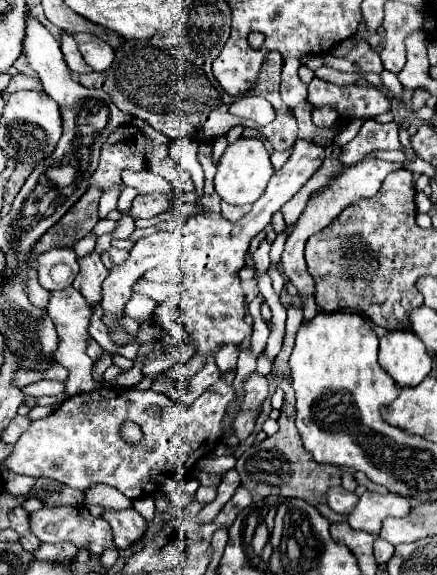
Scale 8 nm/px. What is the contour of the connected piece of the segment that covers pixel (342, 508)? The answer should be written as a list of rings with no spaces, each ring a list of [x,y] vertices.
[[[334,486],[332,490],[326,492],[326,504],[338,512],[338,514],[346,514],[348,510],[352,510],[352,506],[356,506],[356,494],[344,490],[342,486]]]

